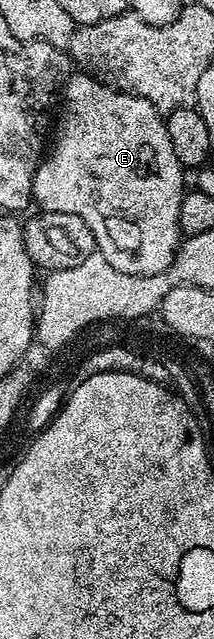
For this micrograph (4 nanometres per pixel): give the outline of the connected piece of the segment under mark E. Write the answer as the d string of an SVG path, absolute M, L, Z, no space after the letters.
M75 72L63 83L61 109L57 114L57 125L53 130L53 138L54 134L55 143L52 146L50 143L49 153L40 161L38 168L35 169L35 183L31 192L37 206L39 202L38 209L43 212L69 212L73 216L81 216L81 220L85 220L85 224L89 224L89 232L93 232L98 253L102 254L109 264L113 264L113 268L117 268L117 272L125 272L142 278L163 273L170 266L176 249L181 242L179 209L183 203L185 193L185 185L183 186L185 170L177 160L177 152L173 152L173 143L169 140L169 132L167 131L164 115L154 104L141 96L125 90L117 90L115 87L107 85L106 82L98 82L89 74Z

